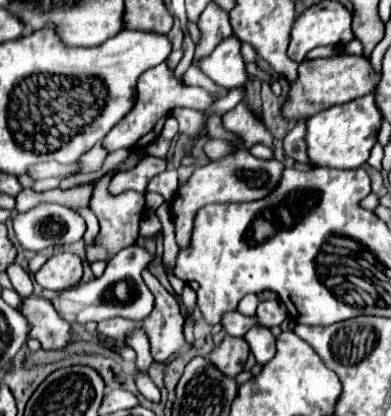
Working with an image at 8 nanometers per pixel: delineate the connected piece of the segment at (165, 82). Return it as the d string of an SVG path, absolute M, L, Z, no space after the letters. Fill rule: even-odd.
M162 62L162 64L146 70L138 78L138 100L136 100L136 106L118 122L118 126L114 126L110 130L110 134L102 140L102 146L108 152L116 152L120 148L126 148L126 150L146 148L150 142L154 142L160 136L166 118L170 116L170 112L176 106L185 106L194 110L205 111L212 102L214 102L214 98L206 90L194 88L194 86L186 86L184 82L180 82L176 78L176 74L168 66L168 62Z

